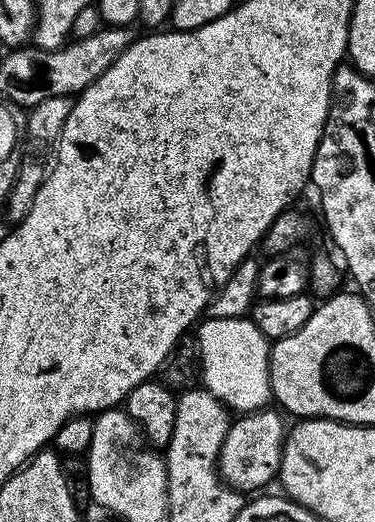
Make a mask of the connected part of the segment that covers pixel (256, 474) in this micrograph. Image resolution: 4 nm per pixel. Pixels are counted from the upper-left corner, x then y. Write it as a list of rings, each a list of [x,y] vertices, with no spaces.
[[[260,409],[240,414],[232,422],[229,433],[225,433],[219,454],[219,476],[227,486],[237,491],[259,493],[264,490],[262,487],[266,483],[276,482],[283,456],[283,440],[287,437],[289,427],[283,424],[284,416],[278,410],[271,410]]]

